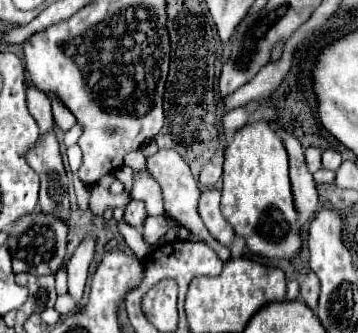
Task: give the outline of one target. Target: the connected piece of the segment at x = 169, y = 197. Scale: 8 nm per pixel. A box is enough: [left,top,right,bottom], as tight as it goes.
[147,149,231,261]

